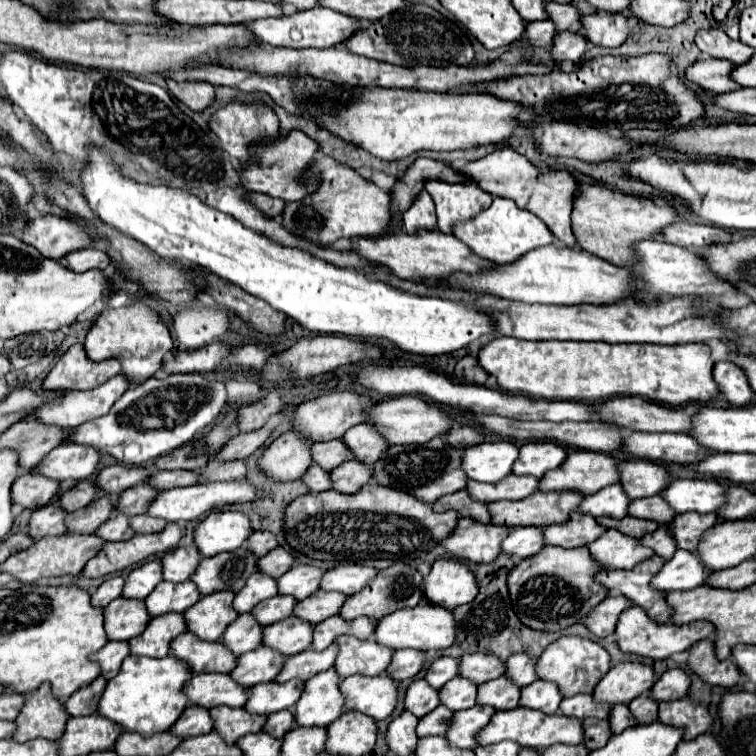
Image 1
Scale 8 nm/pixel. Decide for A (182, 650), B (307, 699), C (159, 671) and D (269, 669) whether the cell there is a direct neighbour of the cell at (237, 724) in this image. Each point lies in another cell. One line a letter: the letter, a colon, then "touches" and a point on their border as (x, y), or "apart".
A: apart
B: apart
C: apart
D: apart

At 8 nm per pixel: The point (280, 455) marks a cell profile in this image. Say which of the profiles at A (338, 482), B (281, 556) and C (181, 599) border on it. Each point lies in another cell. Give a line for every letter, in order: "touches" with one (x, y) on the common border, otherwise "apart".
A: apart
B: apart
C: apart

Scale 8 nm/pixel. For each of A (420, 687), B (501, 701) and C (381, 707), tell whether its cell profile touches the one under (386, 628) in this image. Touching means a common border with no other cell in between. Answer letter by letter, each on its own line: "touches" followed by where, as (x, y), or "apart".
A: apart
B: apart
C: apart

